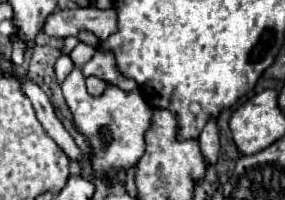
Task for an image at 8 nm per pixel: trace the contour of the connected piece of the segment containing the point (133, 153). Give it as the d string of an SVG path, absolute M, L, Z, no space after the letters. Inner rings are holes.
M80 42L69 54L74 62L74 69L63 82L63 96L73 114L75 130L81 132L91 146L91 166L95 176L109 178L111 184L125 184L125 170L137 166L139 158L145 152L143 134L151 124L153 108L145 102L139 90L123 92L115 86L109 86L103 96L95 98L87 94L85 78L81 76L83 64L89 61L96 49ZM113 172L113 174L111 174Z

